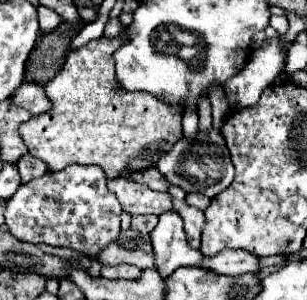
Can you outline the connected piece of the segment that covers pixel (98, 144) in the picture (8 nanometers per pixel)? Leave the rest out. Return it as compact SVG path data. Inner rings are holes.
M125 32L115 38L97 38L85 44L83 48L71 52L61 68L61 72L45 86L47 96L53 102L53 108L43 116L33 116L27 124L21 126L23 142L29 148L29 154L41 158L49 164L49 170L63 170L69 164L95 164L103 168L107 178L125 176L129 170L143 170L155 166L159 156L183 136L181 118L183 108L179 104L165 104L147 92L127 92L115 78L115 60L113 52L129 40Z

